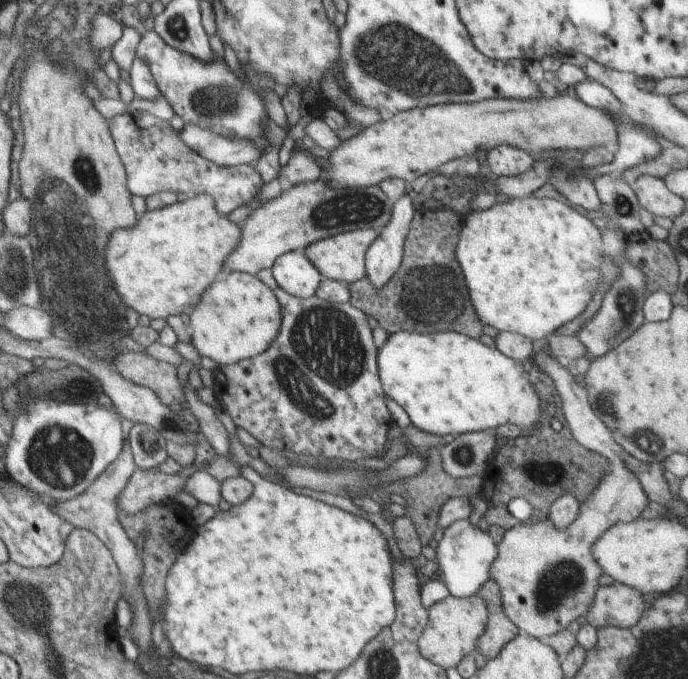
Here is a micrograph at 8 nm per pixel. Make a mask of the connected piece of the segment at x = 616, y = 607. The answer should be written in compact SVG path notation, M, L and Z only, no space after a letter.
M614 582L596 590L585 620L594 628L632 628L646 607L642 596L628 586Z

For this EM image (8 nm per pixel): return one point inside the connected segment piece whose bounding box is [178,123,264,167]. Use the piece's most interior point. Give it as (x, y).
(227, 151)

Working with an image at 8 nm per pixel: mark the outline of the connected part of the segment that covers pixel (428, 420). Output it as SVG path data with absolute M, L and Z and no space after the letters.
M450 330L432 334L395 332L377 350L377 360L379 379L386 396L404 408L418 430L429 432L435 438L448 434L484 432L506 424L532 433L532 428L538 428L540 424L540 398L534 390L534 384L528 380L524 363L504 356L497 348L490 348L479 339Z

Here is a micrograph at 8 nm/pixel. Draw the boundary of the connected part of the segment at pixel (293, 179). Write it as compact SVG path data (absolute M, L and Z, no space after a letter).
M296 140L286 166L279 168L279 179L284 186L310 184L324 176L323 169L316 164L316 156L311 155L301 140Z

